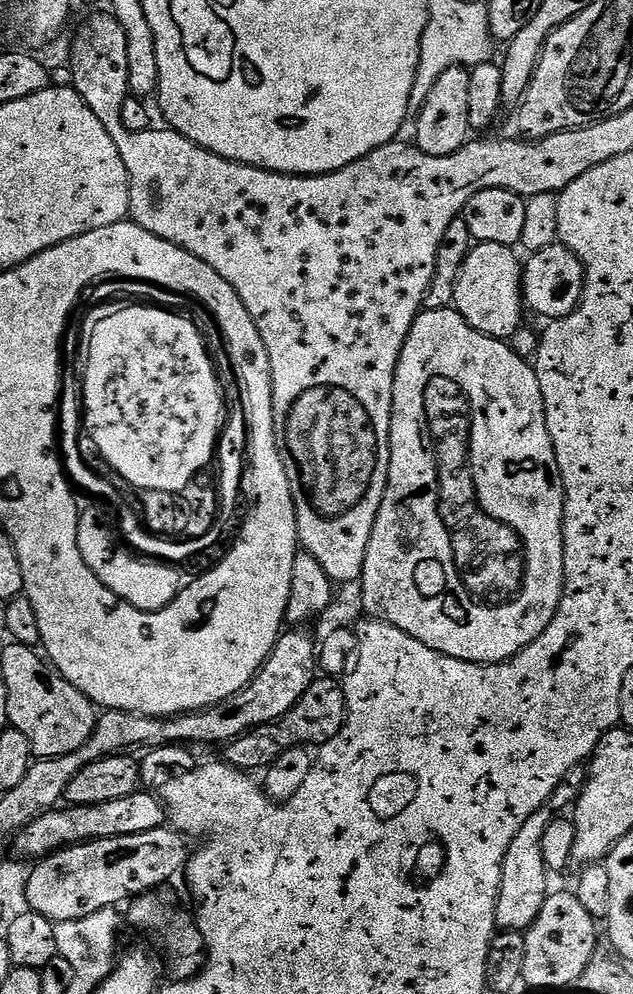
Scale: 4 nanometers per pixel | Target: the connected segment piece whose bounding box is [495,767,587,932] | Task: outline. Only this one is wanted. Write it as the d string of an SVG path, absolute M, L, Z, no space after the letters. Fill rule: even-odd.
M583 767L575 768L566 776L564 781L555 788L555 792L547 805L540 807L522 824L510 849L503 858L502 882L499 886L499 898L495 908L496 927L499 931L526 932L538 918L542 906L550 895L548 879L550 873L542 859L542 837L546 828L556 818L554 810L568 809L580 796L581 790L587 781L587 773Z

